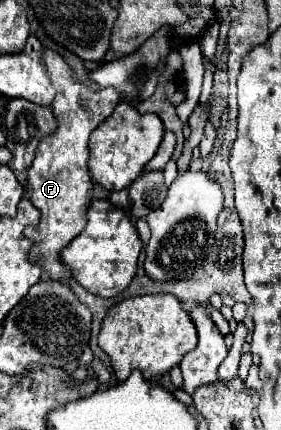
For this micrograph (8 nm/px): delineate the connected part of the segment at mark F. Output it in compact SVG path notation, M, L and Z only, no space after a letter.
M44 48L44 64L56 88L56 98L50 108L58 126L52 136L48 134L40 140L36 158L28 168L28 196L42 216L38 226L28 226L24 230L24 236L32 242L32 250L28 252L30 262L40 266L48 280L70 284L70 280L74 280L74 274L62 262L60 254L64 246L70 244L72 238L76 238L88 222L88 208L94 192L88 172L88 138L90 132L114 112L116 104L120 102L120 92L116 88L100 88L96 92L90 90L76 78L76 72L66 64L66 60L50 48Z

